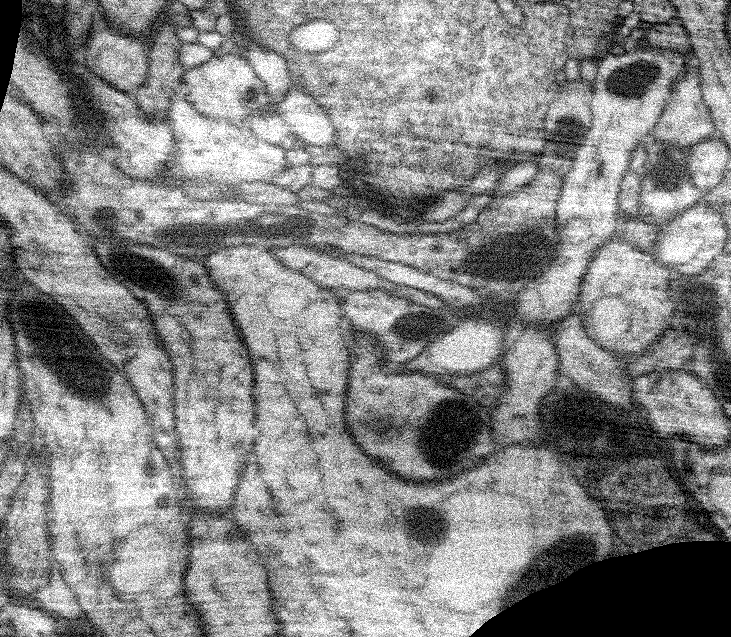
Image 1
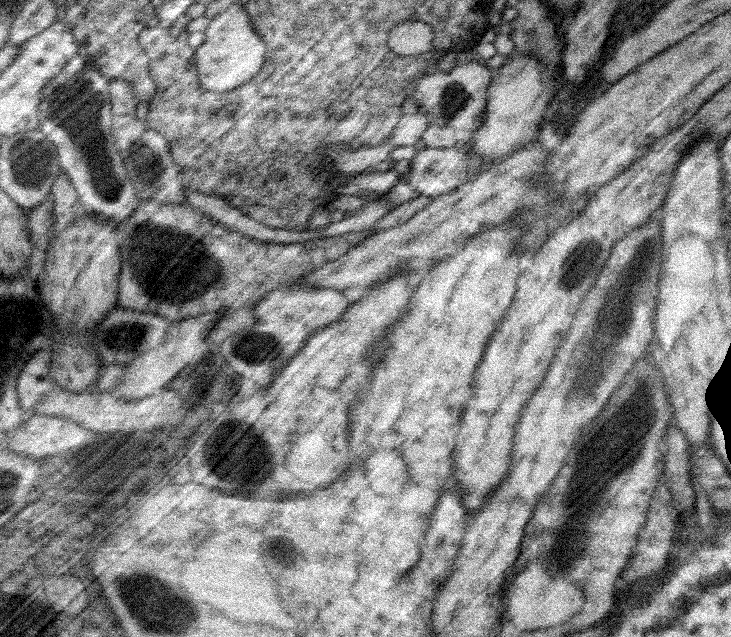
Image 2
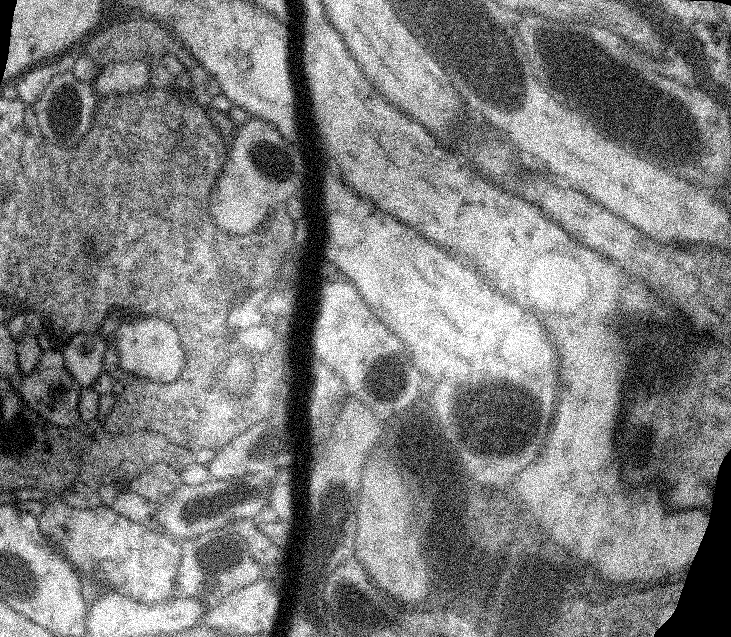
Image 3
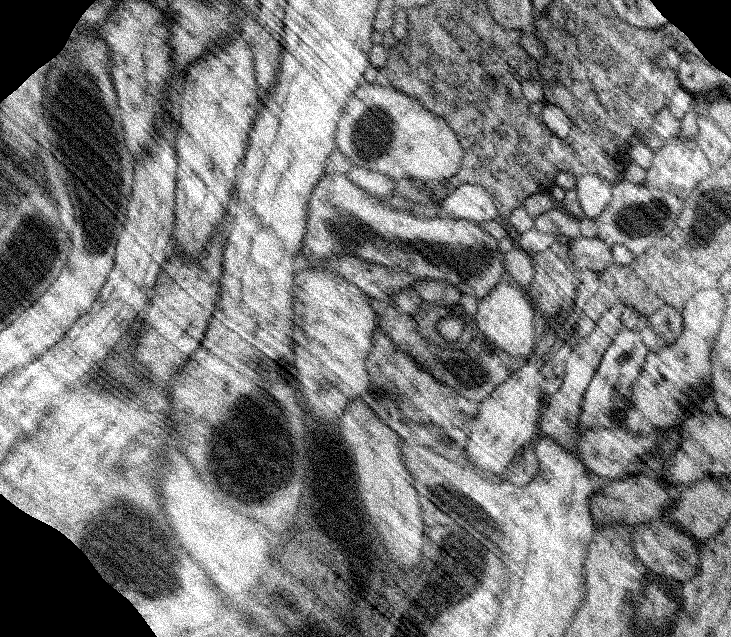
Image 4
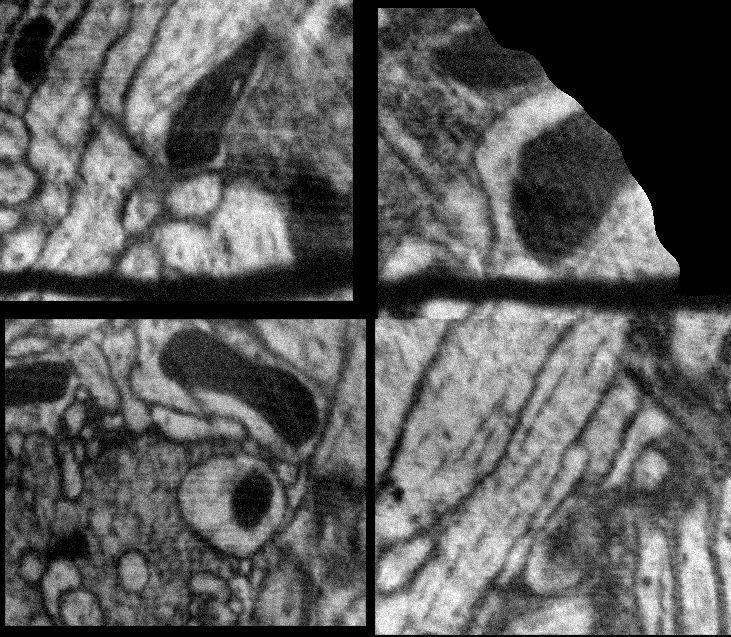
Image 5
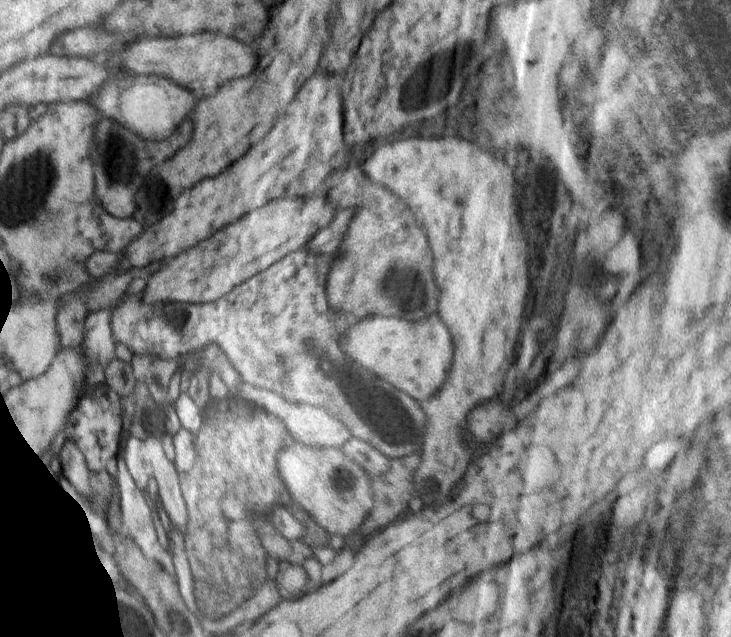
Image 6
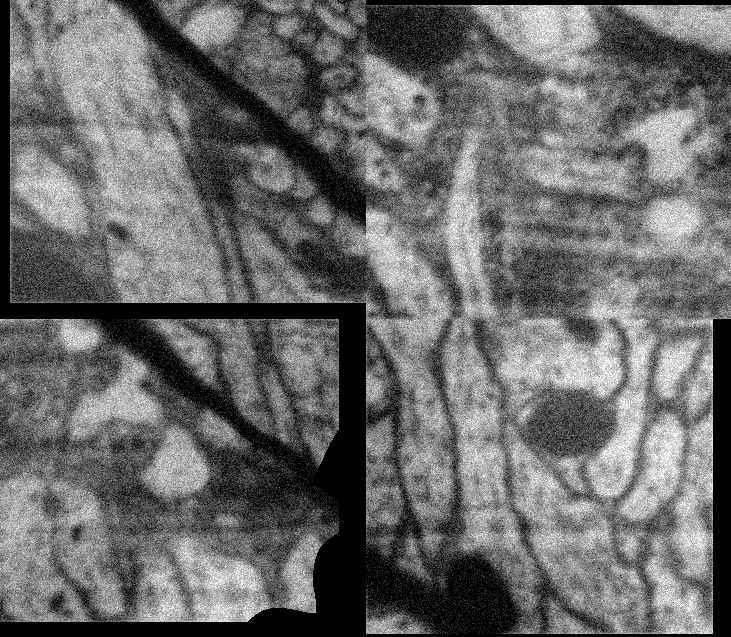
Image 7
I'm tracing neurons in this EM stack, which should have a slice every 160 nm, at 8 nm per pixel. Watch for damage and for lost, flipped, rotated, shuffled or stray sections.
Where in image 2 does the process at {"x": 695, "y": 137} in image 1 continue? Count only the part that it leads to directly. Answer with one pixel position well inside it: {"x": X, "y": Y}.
{"x": 8, "y": 105}

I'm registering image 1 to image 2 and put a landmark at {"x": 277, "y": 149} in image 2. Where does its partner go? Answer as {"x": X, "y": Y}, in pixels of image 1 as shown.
{"x": 439, "y": 134}

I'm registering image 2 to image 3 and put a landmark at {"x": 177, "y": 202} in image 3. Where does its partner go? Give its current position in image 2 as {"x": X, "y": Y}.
{"x": 383, "y": 32}

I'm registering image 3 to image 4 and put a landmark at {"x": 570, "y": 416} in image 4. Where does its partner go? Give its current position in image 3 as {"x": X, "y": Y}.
{"x": 219, "y": 526}

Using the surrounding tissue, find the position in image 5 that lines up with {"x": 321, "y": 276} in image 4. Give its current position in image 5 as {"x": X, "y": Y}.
{"x": 316, "y": 369}

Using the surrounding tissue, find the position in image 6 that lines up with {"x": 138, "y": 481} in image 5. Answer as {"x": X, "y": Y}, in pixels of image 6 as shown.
{"x": 229, "y": 432}

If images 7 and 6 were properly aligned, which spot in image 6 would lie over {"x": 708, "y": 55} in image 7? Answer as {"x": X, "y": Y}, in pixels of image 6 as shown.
{"x": 505, "y": 298}

